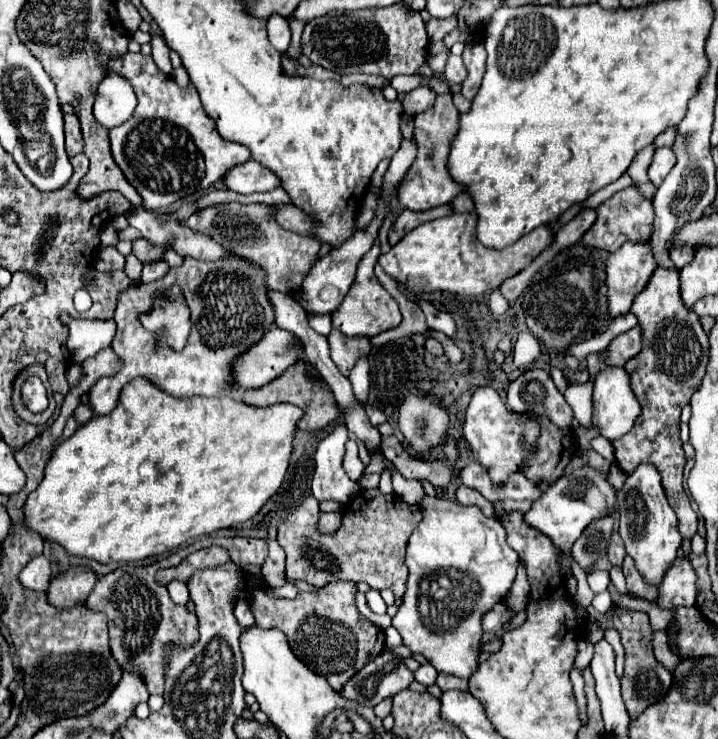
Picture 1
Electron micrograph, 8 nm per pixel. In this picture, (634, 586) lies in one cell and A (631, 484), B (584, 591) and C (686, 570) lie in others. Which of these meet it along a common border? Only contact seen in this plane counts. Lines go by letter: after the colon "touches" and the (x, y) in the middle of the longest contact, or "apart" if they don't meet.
A: touches (639, 571)
B: apart
C: touches (657, 594)

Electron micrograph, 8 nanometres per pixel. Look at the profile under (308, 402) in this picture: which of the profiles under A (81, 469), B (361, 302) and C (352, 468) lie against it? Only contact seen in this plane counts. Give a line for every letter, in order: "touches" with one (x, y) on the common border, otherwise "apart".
A: touches (277, 403)
B: apart
C: apart

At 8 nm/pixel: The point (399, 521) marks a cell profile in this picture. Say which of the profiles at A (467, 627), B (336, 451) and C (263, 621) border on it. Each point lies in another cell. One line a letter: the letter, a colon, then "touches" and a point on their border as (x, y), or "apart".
A: touches (406, 549)
B: touches (351, 496)
C: touches (336, 581)

